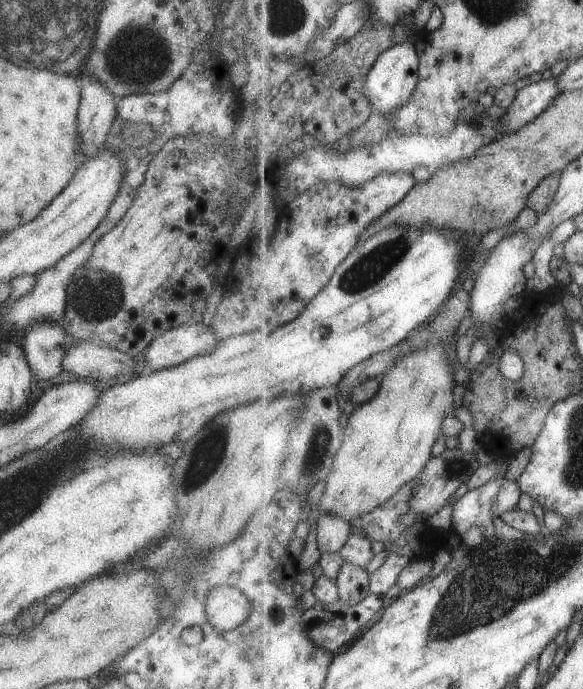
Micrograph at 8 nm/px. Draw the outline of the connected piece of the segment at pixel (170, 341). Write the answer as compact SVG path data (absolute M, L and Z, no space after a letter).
M194 321L189 325L179 325L151 340L144 350L145 369L159 371L185 362L196 356L213 352L219 342L213 328L203 322Z

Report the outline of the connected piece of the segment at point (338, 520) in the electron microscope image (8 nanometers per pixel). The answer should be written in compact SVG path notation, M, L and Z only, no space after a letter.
M320 514L317 520L318 550L322 554L340 552L351 534L351 523L337 514Z

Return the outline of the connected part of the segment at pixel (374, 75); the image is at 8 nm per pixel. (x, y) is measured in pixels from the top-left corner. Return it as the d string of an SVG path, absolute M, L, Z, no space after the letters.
M405 41L393 45L379 56L375 66L369 70L365 84L365 98L369 100L374 112L393 115L393 110L399 110L399 106L409 102L413 90L419 84L420 55L421 52L415 43Z

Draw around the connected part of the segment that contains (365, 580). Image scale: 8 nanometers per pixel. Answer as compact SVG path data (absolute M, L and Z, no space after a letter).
M346 562L337 576L340 598L347 604L359 604L367 598L370 591L372 575L359 566Z

